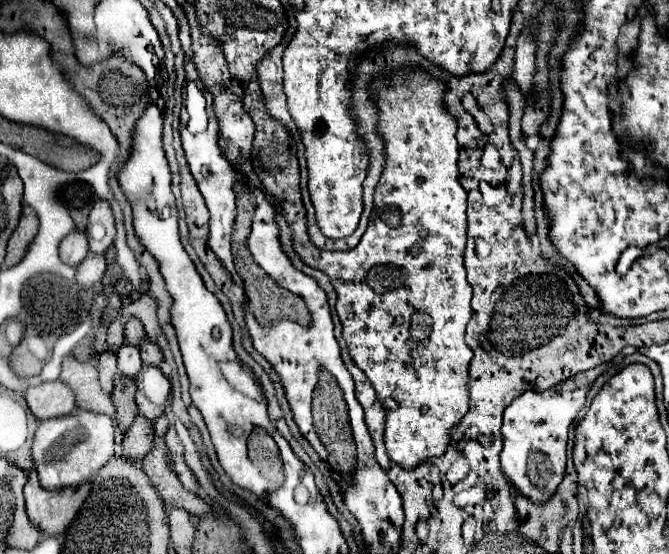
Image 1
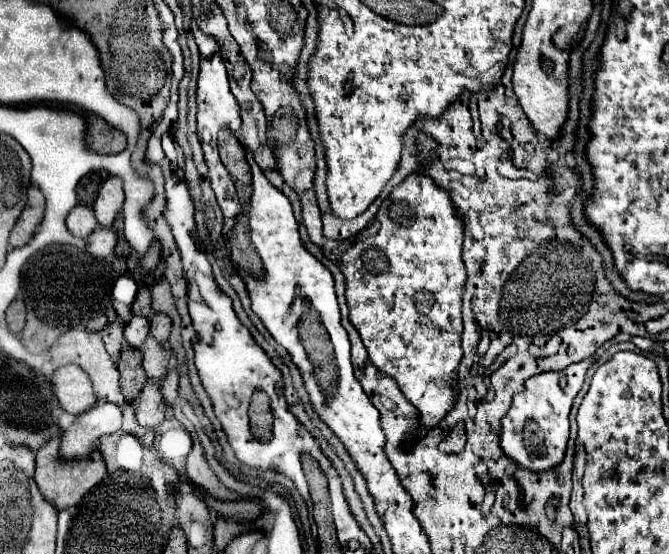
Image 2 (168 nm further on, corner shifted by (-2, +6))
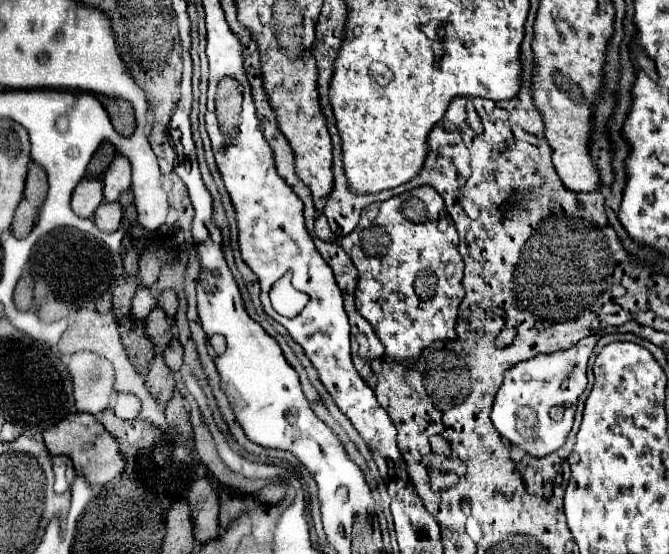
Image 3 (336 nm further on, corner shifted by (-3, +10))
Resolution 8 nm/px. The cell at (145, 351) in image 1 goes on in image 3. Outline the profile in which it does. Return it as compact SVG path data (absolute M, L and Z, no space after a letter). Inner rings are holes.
M165 289L161 295L159 295L159 305L165 309L167 317L173 317L175 311L177 311L177 293L173 289Z

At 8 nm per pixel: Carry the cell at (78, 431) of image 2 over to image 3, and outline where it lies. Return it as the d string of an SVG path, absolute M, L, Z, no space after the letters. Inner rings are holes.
M117 393L109 405L119 419L137 419L141 411L141 401L133 393Z

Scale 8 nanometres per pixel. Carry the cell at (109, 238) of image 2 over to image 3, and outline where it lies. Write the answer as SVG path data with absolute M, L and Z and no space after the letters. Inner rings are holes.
M101 203L99 207L97 207L97 211L95 211L95 225L101 229L101 231L107 231L107 233L111 233L111 231L117 231L119 229L119 223L121 223L121 215L123 215L123 211L121 211L121 205L119 203Z

